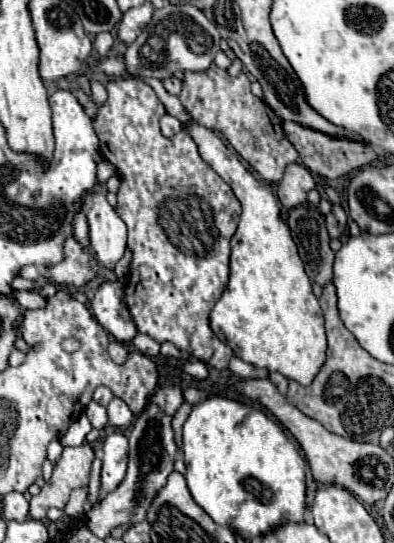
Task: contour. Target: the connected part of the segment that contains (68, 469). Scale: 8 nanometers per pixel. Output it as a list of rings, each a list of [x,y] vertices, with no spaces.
[[[85,442],[77,448],[63,448],[61,458],[55,462],[51,480],[41,488],[39,494],[31,496],[29,516],[45,522],[47,510],[51,506],[65,508],[71,490],[85,486],[89,482],[89,470],[95,454],[93,448]]]

